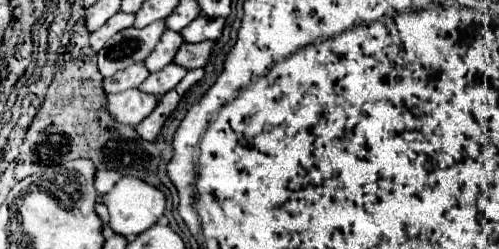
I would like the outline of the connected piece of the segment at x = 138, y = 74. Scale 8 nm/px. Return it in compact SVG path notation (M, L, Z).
M132 64L120 72L116 72L110 78L104 78L102 88L108 94L116 94L116 92L124 92L130 88L138 88L146 78L148 78L148 70L144 68L144 64Z

